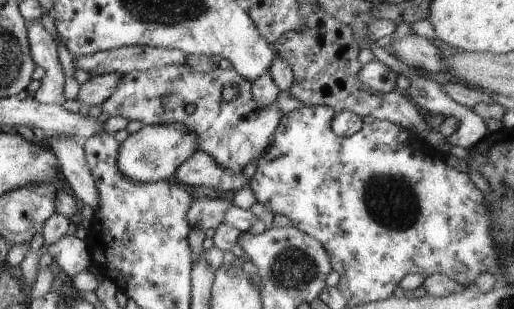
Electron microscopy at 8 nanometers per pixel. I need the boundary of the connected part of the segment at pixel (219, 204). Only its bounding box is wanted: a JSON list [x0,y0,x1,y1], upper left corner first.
[186,197,234,232]

